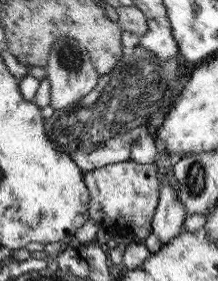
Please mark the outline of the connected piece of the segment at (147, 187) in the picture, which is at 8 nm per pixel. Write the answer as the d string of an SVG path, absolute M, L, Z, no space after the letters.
M129 160L85 173L84 182L91 198L88 213L95 224L103 224L109 230L129 230L137 240L149 237L161 186L157 167L155 163L140 164Z

